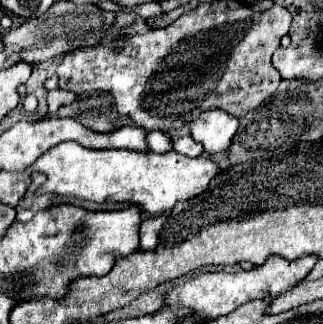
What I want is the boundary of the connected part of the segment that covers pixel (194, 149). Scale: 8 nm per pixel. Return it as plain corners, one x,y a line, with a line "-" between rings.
185,135
185,137
179,137
179,139
173,139
173,149
175,149
177,153
189,155
189,157
199,157
199,155
203,153
201,143
193,141
191,135

